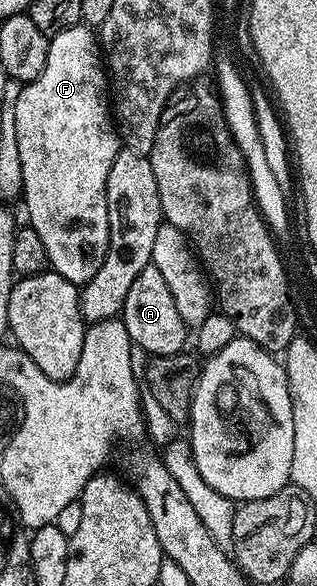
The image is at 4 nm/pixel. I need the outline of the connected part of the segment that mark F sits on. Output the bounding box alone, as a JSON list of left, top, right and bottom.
[16,25,120,285]

